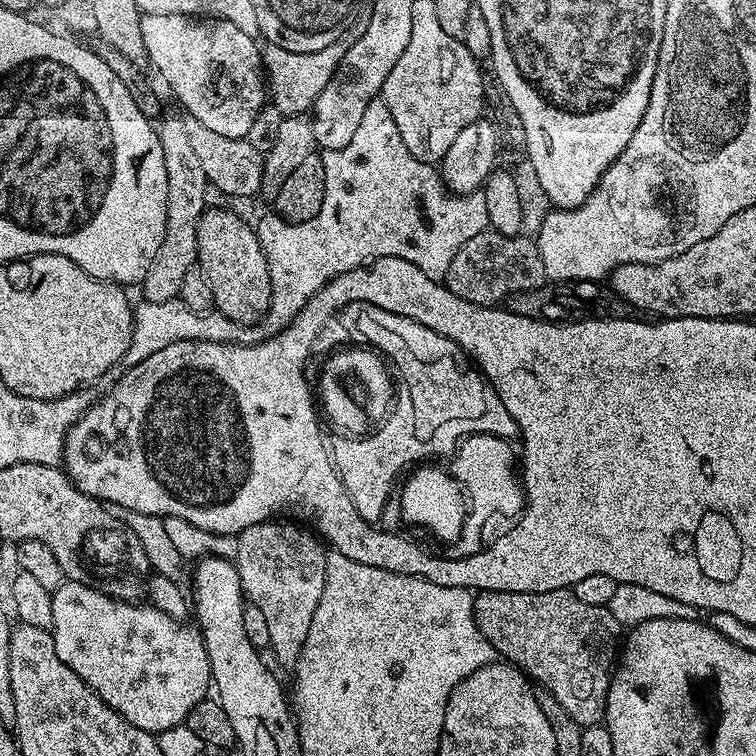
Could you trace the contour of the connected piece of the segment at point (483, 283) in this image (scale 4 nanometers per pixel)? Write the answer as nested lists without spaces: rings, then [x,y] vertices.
[[[491,230],[474,234],[470,242],[460,247],[458,254],[454,254],[454,262],[450,264],[446,277],[449,290],[458,294],[458,298],[489,306],[503,305],[519,292],[541,287],[545,280],[542,254],[531,235],[507,236]]]

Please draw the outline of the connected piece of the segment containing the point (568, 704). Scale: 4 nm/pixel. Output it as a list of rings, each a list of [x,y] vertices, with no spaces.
[[[559,588],[558,590],[546,590],[545,592],[482,592],[473,599],[472,609],[474,610],[474,622],[478,626],[478,630],[482,630],[486,642],[490,642],[493,653],[501,661],[513,664],[529,680],[539,685],[543,691],[549,692],[554,698],[558,698],[558,706],[562,706],[562,710],[566,710],[566,714],[570,714],[570,718],[574,718],[574,722],[587,726],[603,721],[610,682],[618,663],[618,649],[622,644],[622,626],[618,622],[618,618],[614,618],[614,614],[610,614],[610,610],[606,606],[586,606],[586,602],[582,602],[582,598],[578,598],[572,588]]]

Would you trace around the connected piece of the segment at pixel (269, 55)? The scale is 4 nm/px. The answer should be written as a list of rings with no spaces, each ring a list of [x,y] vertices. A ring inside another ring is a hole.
[[[344,42],[331,44],[326,46],[326,50],[317,52],[282,50],[282,46],[265,43],[262,48],[262,71],[270,103],[285,117],[307,113],[315,105],[318,94],[326,90],[326,82],[334,78],[347,50],[348,44]]]

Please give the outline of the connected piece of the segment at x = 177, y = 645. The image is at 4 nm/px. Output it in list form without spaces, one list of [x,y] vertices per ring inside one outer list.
[[[68,580],[57,592],[52,593],[52,605],[54,606],[54,622],[50,631],[54,638],[54,650],[58,650],[58,658],[62,658],[62,662],[66,662],[66,666],[70,666],[70,670],[74,670],[74,674],[78,674],[78,678],[82,678],[82,682],[86,682],[86,686],[90,686],[90,690],[94,690],[98,698],[106,702],[106,706],[114,709],[126,722],[138,726],[138,730],[159,734],[162,730],[170,730],[170,726],[183,724],[187,721],[190,710],[194,710],[194,706],[198,706],[198,702],[202,702],[209,695],[213,687],[212,667],[204,645],[204,635],[201,634],[195,623],[175,620],[170,614],[151,606],[145,606],[140,602],[115,600],[112,596],[94,590],[91,584],[79,584],[73,580]]]

